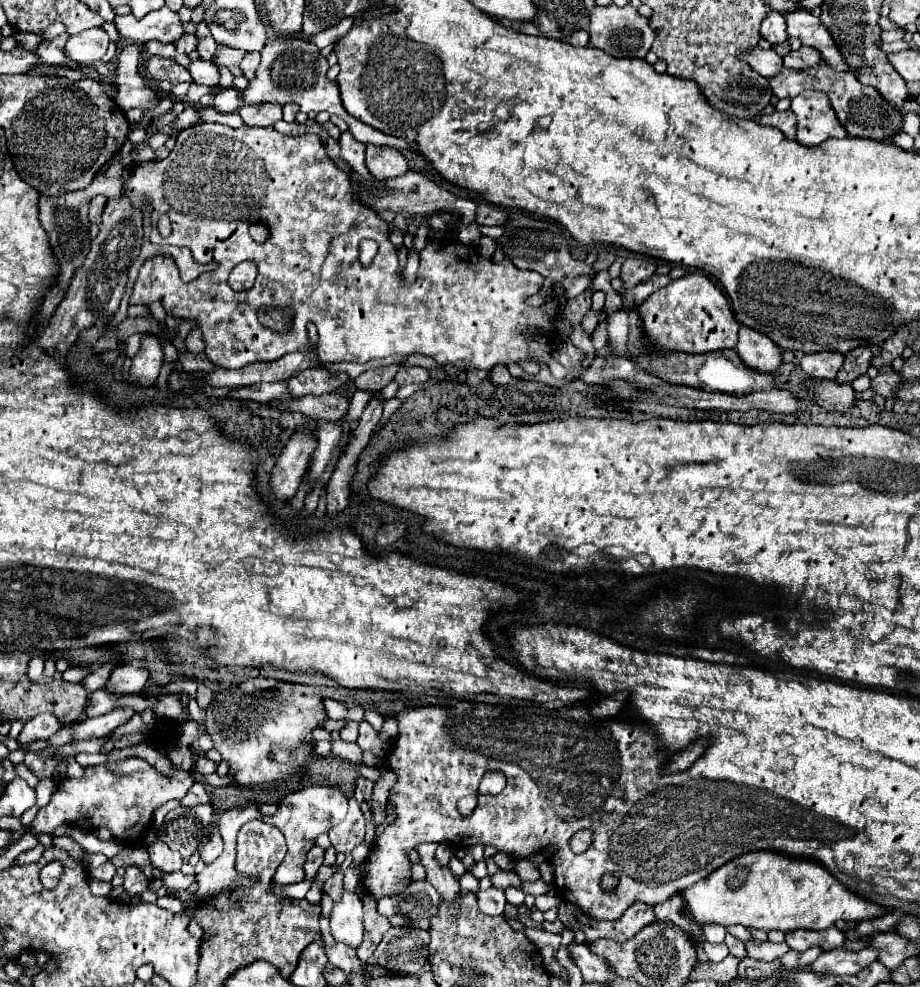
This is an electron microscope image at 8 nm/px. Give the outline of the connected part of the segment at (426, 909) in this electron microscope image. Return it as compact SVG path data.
M412 882L404 894L376 900L376 908L392 926L412 924L416 928L428 928L430 916L438 912L438 898L440 894L428 882Z

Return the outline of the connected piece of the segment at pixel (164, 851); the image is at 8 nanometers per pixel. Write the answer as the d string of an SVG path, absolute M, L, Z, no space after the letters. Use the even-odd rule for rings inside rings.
M156 840L156 842L154 842L152 846L148 846L146 850L148 850L148 856L150 856L152 866L160 868L162 872L176 872L176 870L180 870L180 866L182 866L180 854L174 854L164 842Z

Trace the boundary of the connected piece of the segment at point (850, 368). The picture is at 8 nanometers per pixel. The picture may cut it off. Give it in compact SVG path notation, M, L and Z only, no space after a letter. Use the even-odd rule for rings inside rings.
M860 346L860 348L850 350L844 358L844 366L840 368L836 380L840 384L856 380L860 374L864 374L870 368L872 358L878 354L880 354L880 346Z

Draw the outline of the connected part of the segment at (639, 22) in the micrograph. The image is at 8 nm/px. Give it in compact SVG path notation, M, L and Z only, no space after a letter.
M596 6L596 10L592 10L588 34L592 48L600 48L616 58L644 58L654 42L654 30L648 26L648 18L640 16L634 6Z

